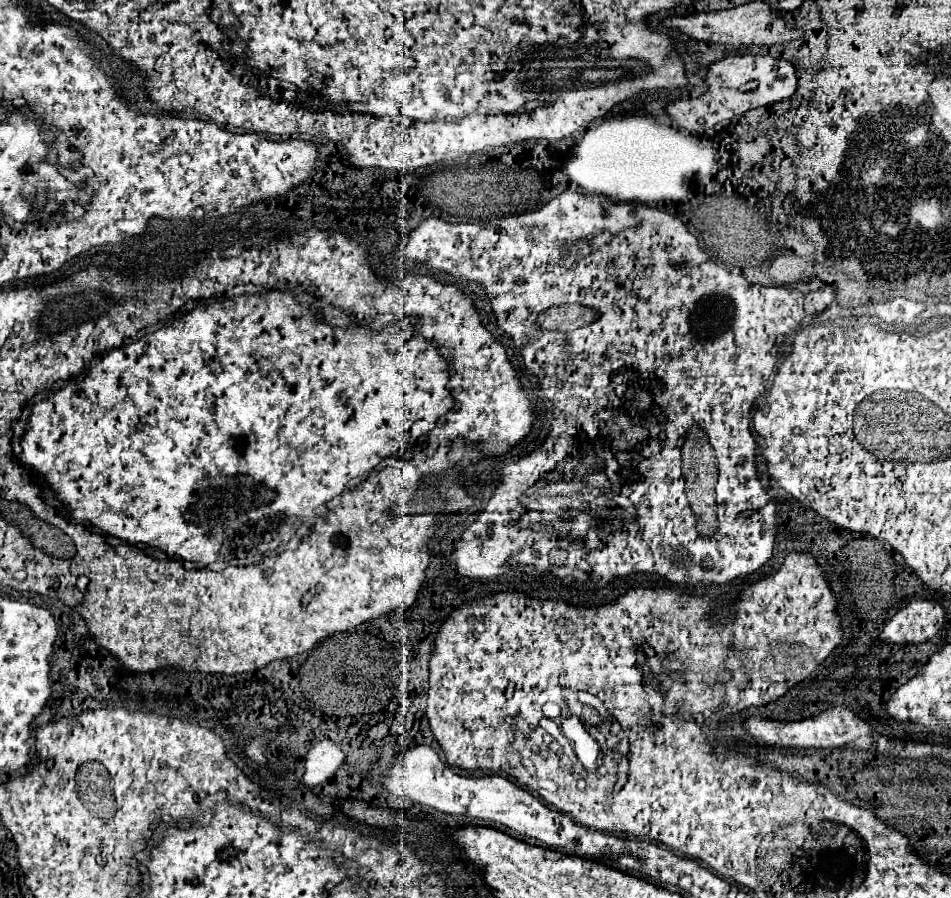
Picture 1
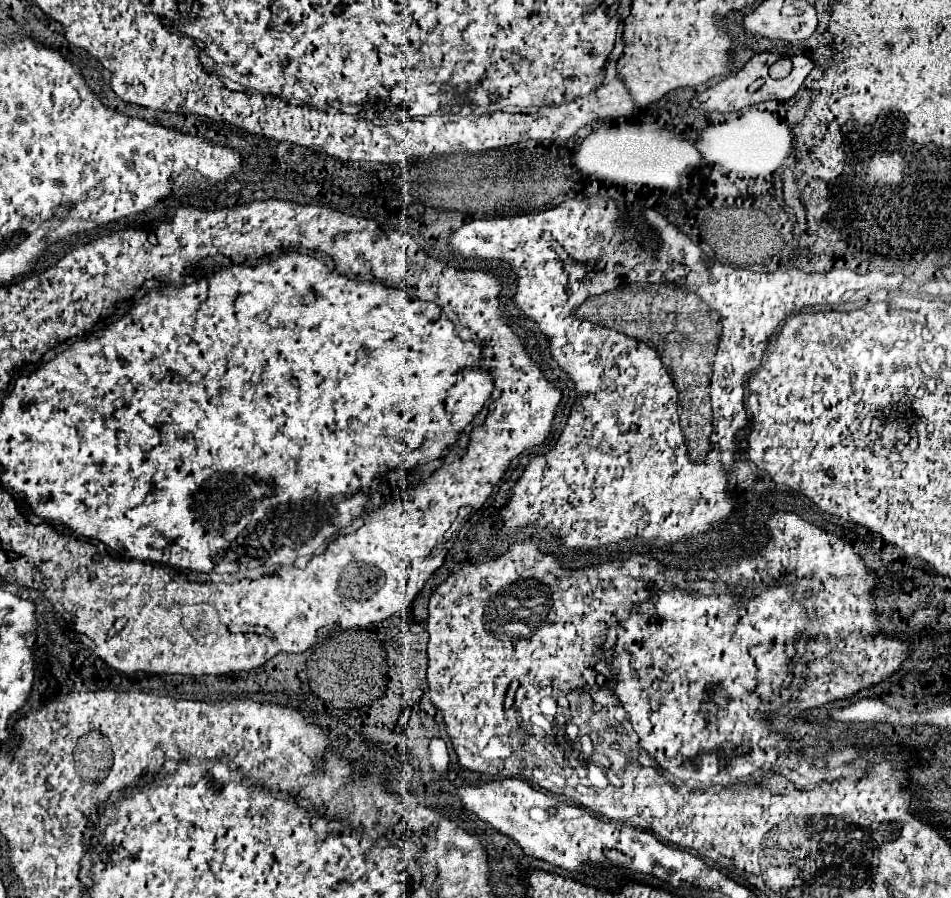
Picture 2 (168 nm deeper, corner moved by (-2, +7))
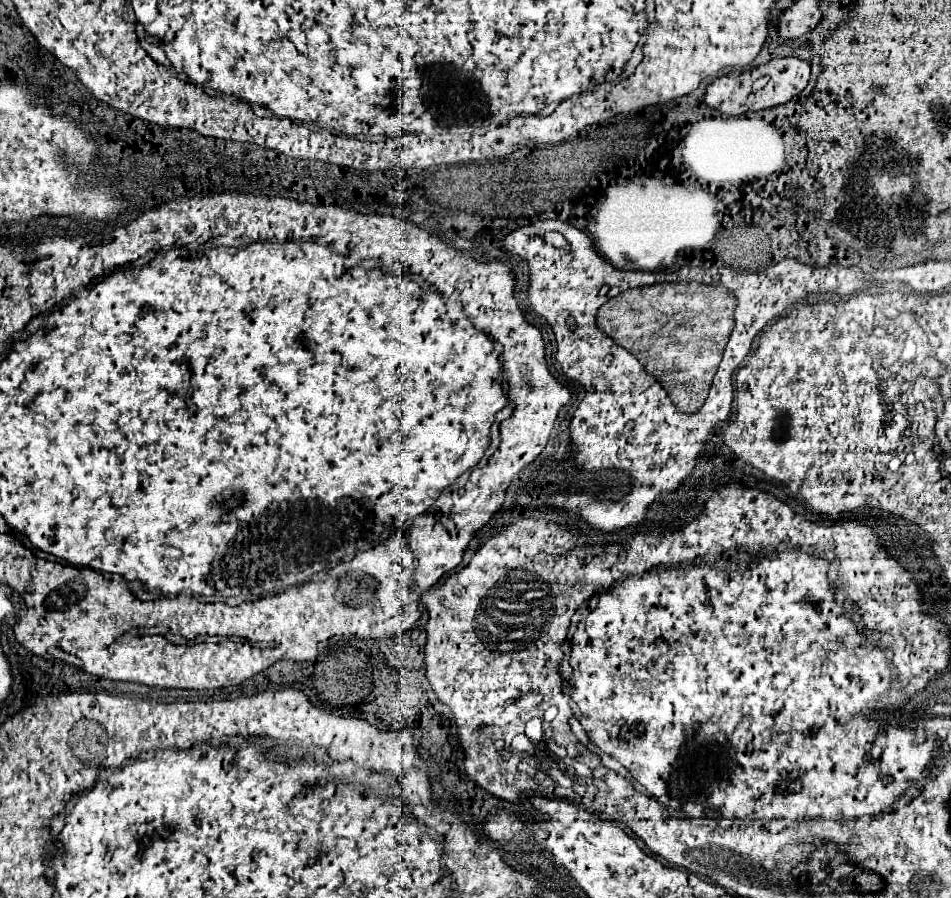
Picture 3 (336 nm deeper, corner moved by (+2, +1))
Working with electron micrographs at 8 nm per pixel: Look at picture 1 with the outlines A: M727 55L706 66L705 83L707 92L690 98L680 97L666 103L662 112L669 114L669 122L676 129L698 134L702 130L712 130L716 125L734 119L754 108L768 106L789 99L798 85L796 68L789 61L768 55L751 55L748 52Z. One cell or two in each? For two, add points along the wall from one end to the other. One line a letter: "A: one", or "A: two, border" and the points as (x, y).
A: one

